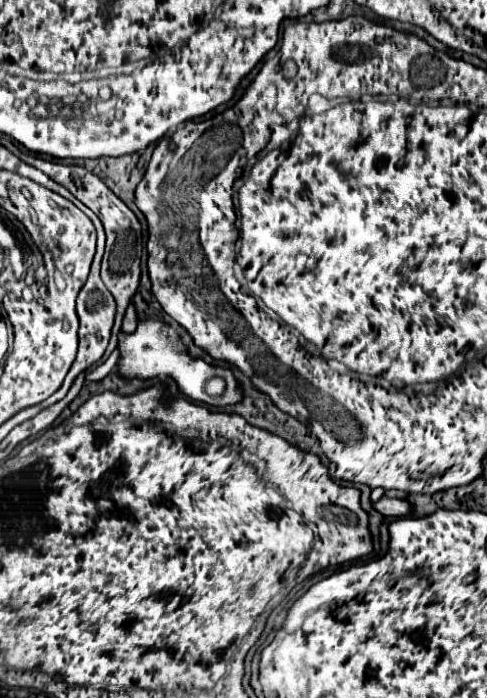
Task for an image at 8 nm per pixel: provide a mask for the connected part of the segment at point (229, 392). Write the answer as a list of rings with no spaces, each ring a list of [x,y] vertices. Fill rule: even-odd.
[[[140,319],[138,321],[138,329],[132,335],[124,335],[120,333],[118,337],[118,349],[120,349],[120,361],[118,361],[118,371],[122,377],[132,379],[132,377],[142,377],[142,379],[150,379],[150,377],[172,377],[180,391],[192,399],[192,401],[202,401],[208,405],[232,405],[238,403],[242,399],[242,391],[238,389],[234,375],[230,369],[224,367],[212,367],[208,363],[204,363],[202,359],[192,359],[184,353],[184,345],[180,343],[180,337],[176,335],[174,329],[170,329],[168,325],[164,325],[158,319]],[[212,377],[222,377],[226,381],[226,391],[220,397],[210,397],[206,393],[206,381],[210,381]]]

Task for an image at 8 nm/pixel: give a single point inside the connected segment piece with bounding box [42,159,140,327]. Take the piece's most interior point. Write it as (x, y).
(120, 272)

